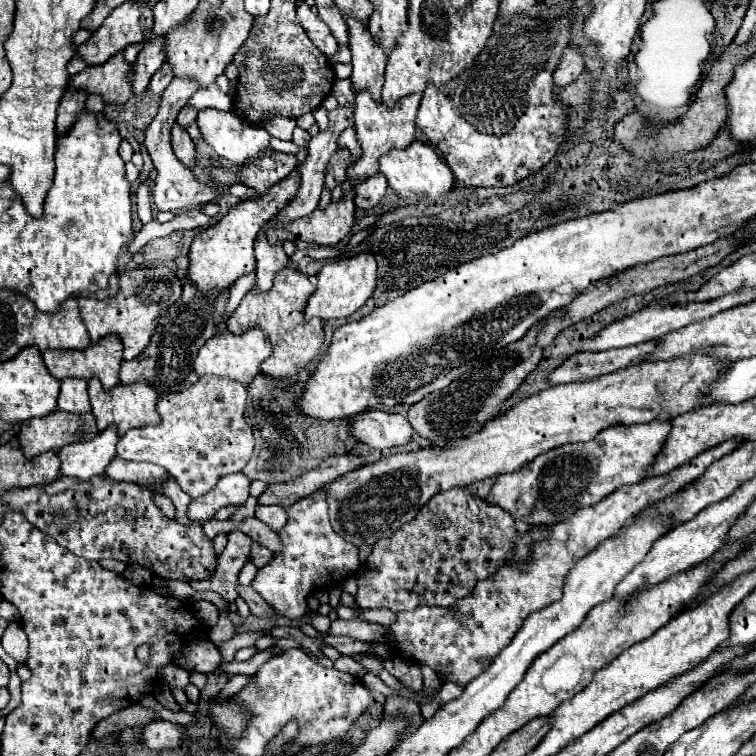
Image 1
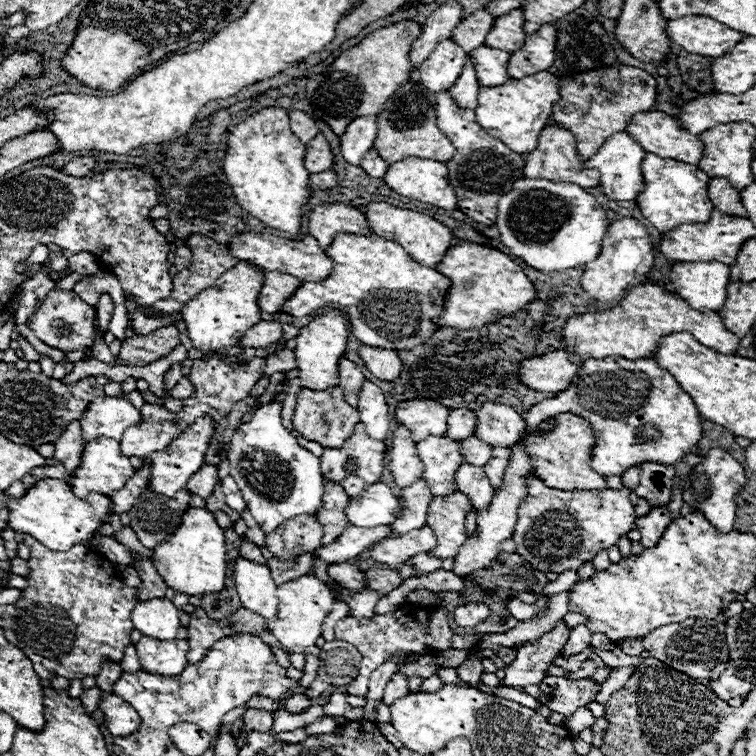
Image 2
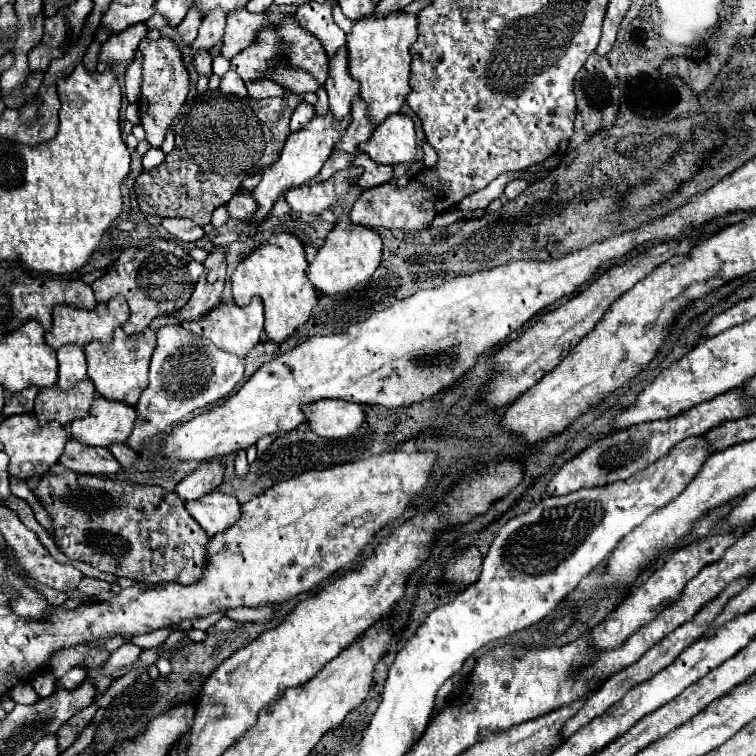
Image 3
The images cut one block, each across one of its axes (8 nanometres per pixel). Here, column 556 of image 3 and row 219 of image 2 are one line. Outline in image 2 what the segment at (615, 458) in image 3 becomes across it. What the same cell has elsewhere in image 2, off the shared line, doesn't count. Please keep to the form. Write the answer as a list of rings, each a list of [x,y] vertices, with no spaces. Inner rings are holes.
[[[448,92],[436,94],[436,116],[440,132],[446,134],[446,138],[456,148],[456,154],[446,162],[446,166],[448,166],[448,182],[452,184],[458,198],[458,208],[474,222],[492,226],[498,214],[500,196],[510,192],[512,184],[522,178],[524,156],[514,154],[510,148],[506,148],[506,144],[490,136],[484,128],[480,128],[474,110],[458,108],[454,100],[450,100]]]

